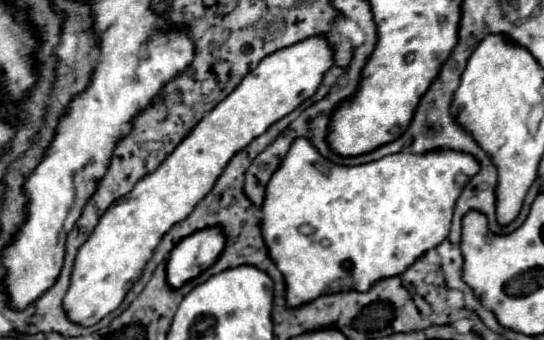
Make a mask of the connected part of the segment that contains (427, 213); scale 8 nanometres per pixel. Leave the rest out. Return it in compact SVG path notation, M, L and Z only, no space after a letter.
M297 138L271 176L261 204L263 240L285 278L287 306L299 308L335 290L367 292L375 282L403 274L417 258L447 238L455 202L475 172L479 172L477 160L447 150L423 156L399 152L359 166L337 166L319 156L309 140Z

